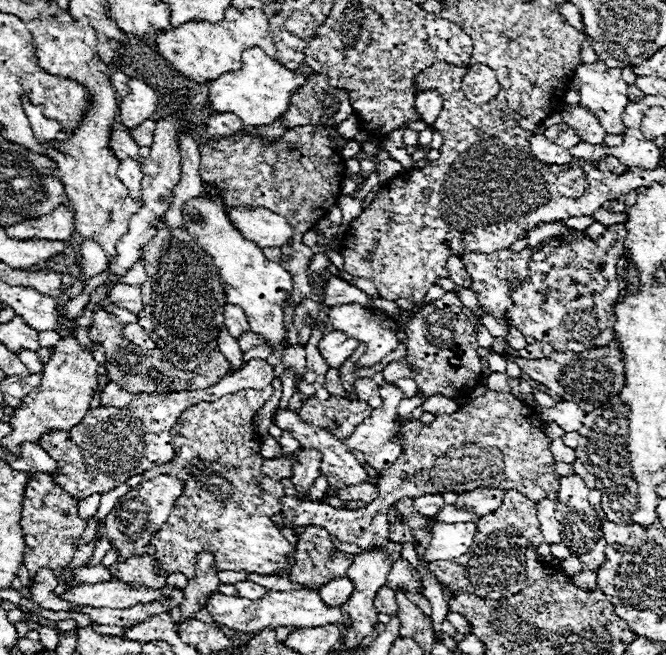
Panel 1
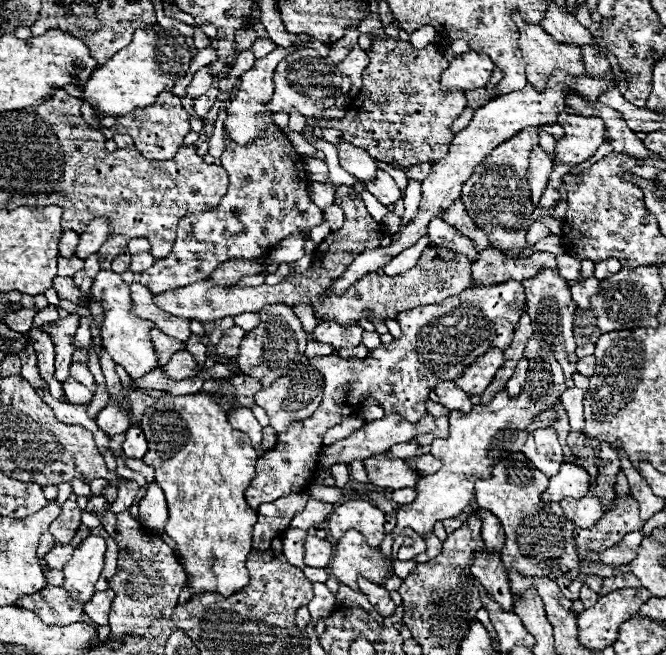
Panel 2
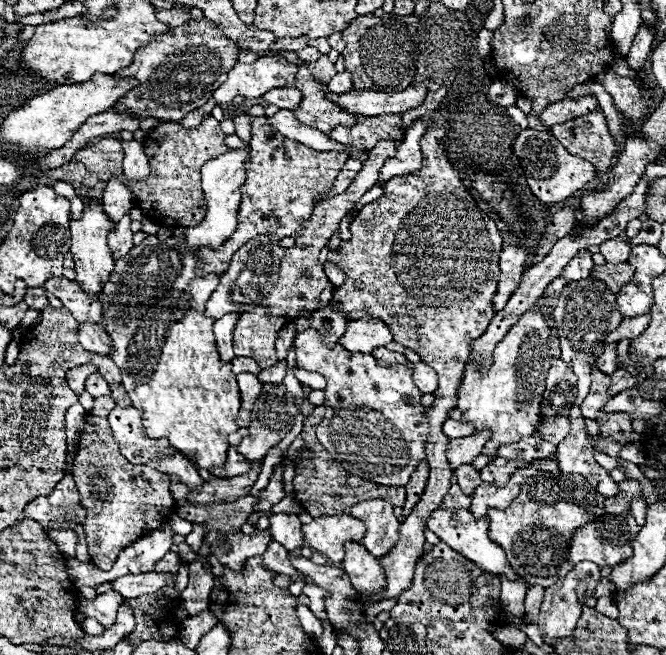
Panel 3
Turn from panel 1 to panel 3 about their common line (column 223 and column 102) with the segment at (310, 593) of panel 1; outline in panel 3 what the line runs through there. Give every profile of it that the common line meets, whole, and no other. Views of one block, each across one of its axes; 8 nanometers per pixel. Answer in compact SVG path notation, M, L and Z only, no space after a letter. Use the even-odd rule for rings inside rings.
M104 592L98 594L96 600L84 600L82 602L82 614L96 618L104 628L110 628L116 622L116 610L122 604L122 596L118 592Z

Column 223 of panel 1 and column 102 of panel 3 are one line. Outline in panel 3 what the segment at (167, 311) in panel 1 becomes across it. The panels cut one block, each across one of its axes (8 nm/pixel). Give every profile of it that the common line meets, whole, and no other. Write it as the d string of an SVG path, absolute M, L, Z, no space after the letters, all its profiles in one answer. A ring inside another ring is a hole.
M244 146L244 148L238 148L238 150L226 152L226 154L222 154L222 156L214 158L214 160L210 160L210 162L206 162L206 164L202 166L202 188L204 188L204 196L206 196L206 206L208 206L208 210L206 210L204 220L202 220L198 226L186 228L186 232L184 232L184 242L182 242L182 244L178 244L178 240L172 238L172 236L170 236L170 238L164 238L164 240L160 240L158 236L146 236L138 246L134 246L134 248L128 252L128 256L124 256L124 258L120 258L120 260L114 260L112 276L110 276L110 280L104 284L104 288L102 288L100 296L98 296L98 300L100 300L102 308L104 308L104 316L102 316L102 320L100 320L100 326L102 326L102 328L108 332L108 336L112 338L112 348L114 348L112 360L116 362L116 366L118 366L120 372L122 372L122 386L126 388L126 392L128 392L128 396L130 396L130 400L132 400L132 406L144 410L144 428L146 428L146 434L148 434L150 438L168 438L170 444L172 444L174 448L182 450L182 452L188 454L188 456L196 456L194 460L196 460L196 464L198 464L200 468L224 466L224 462L226 462L226 450L228 450L228 440L226 440L226 438L228 438L230 432L236 432L236 430L238 430L238 426L236 426L234 420L236 420L238 410L240 410L240 390L238 390L238 384L236 384L236 374L232 374L232 364L230 364L230 362L222 362L220 356L218 356L216 340L214 340L214 334L212 334L212 324L214 324L214 320L208 318L208 316L204 314L208 298L212 296L212 292L214 292L214 290L218 288L218 284L220 284L220 274L198 276L198 274L196 274L196 268L198 268L200 260L196 258L194 252L196 252L196 248L202 248L202 246L220 248L220 246L228 240L228 236L232 236L232 232L236 230L236 224L238 224L238 220L236 220L236 210L238 210L238 204L240 204L240 186L242 186L242 182L244 182L244 160L248 160L248 150L250 150L250 148Z

